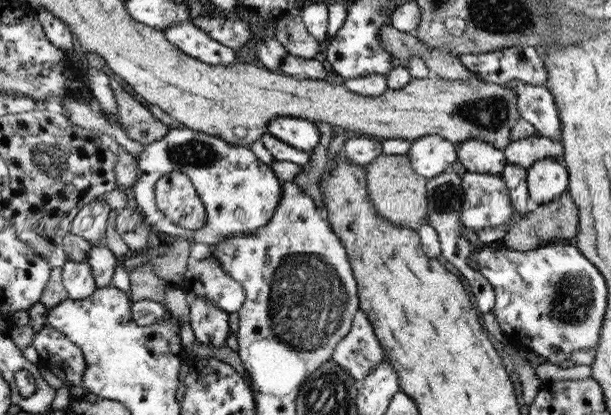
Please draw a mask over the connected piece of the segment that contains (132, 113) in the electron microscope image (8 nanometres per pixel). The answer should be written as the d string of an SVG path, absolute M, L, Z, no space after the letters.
M114 79L109 80L117 103L117 121L127 136L142 145L168 135L171 126L156 118L148 108L138 102L124 87Z

